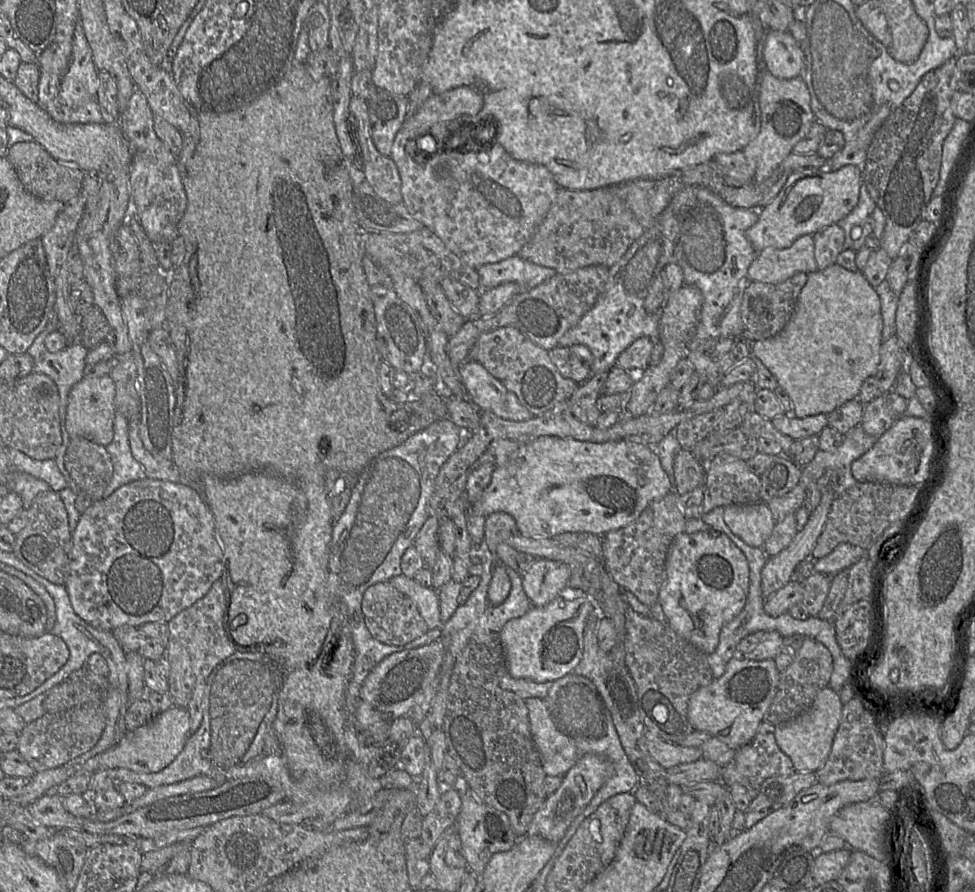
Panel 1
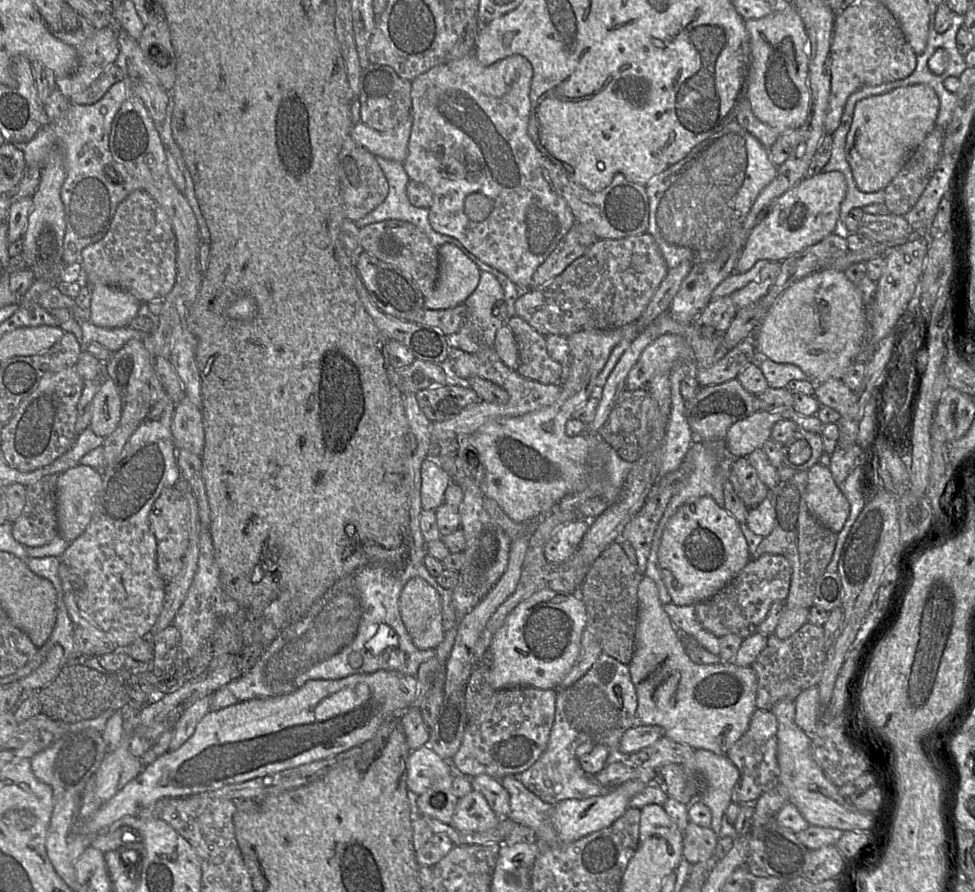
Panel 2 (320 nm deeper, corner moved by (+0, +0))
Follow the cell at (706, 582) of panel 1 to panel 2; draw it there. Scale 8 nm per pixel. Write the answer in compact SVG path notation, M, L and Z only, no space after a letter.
M709 496L685 503L669 519L658 550L663 582L677 606L696 605L725 588L750 560L748 543L737 520Z

